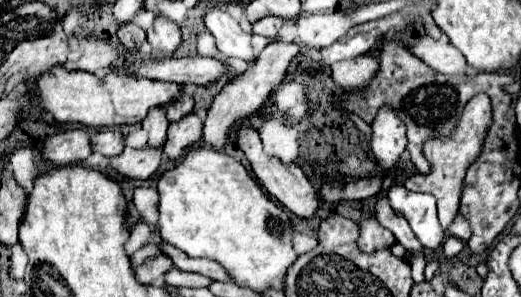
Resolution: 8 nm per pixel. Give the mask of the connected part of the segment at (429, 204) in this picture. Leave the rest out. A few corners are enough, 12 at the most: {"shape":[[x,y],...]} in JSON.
{"shape":[[393,186],[391,208],[407,218],[425,248],[437,250],[445,230],[435,198]]}

